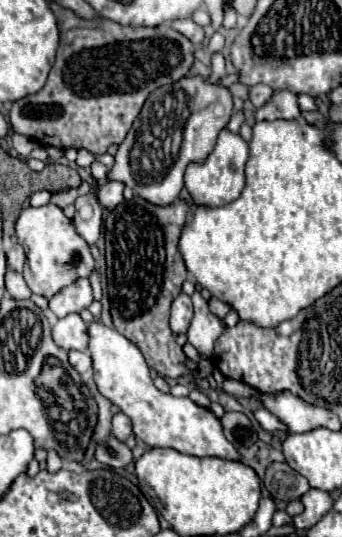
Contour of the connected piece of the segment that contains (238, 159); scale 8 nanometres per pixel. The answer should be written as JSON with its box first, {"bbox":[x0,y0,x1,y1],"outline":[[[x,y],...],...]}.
{"bbox":[184,128,248,208],"outline":[[[224,128],[218,134],[218,142],[216,142],[212,154],[206,158],[206,162],[190,164],[186,168],[184,184],[186,184],[186,190],[190,192],[194,204],[216,208],[216,206],[224,206],[224,204],[230,204],[232,200],[236,200],[244,188],[246,160],[248,160],[248,144],[238,134],[232,134]]]}

